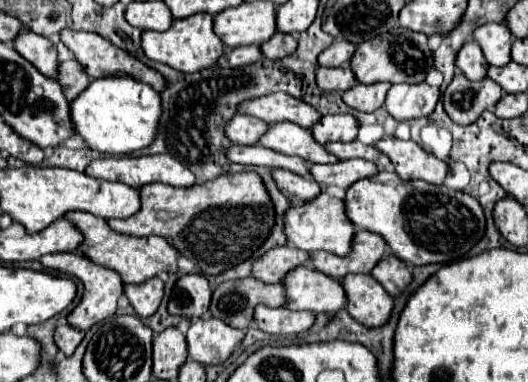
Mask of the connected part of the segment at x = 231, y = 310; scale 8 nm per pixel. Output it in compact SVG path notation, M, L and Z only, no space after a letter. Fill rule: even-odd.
M246 277L218 285L212 293L210 315L222 319L230 327L246 331L254 321L254 307L262 303L266 307L286 305L284 283L268 285L260 279Z

